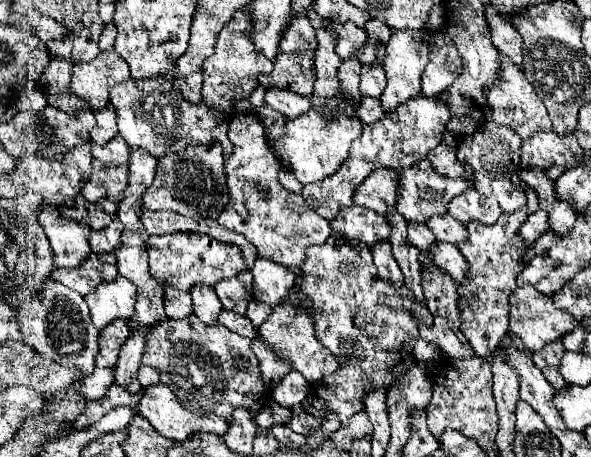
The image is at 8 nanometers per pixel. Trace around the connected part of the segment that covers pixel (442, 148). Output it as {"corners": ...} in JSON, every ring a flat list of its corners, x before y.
{"corners":[[439,144,437,148,431,150,431,154,427,156,427,160,433,164,433,168,435,168,437,172,441,172,441,174,445,174,445,176,449,176,449,178,459,178,459,176,465,178,465,180,473,178,473,176,471,176,471,168,469,168,467,164,461,164,461,162,457,160,455,152,457,152,457,148]]}

